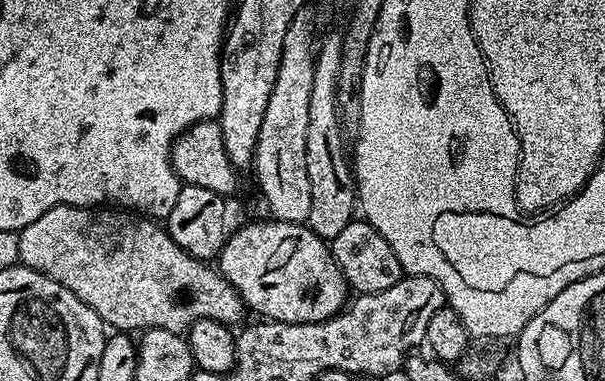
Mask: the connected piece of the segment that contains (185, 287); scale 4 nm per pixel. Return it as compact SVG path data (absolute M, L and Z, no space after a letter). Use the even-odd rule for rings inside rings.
M53 206L47 212L43 212L43 216L39 216L39 220L31 220L31 224L27 224L27 228L19 231L17 234L17 247L19 248L20 265L29 266L35 272L46 274L51 280L63 284L63 288L75 292L75 296L79 296L79 300L83 300L83 304L87 304L87 308L91 308L101 317L106 327L112 328L117 332L166 330L167 332L181 334L188 331L189 326L195 324L195 320L214 318L226 324L234 324L233 322L239 321L244 314L247 314L246 304L239 296L239 292L220 272L214 269L214 267L212 270L209 267L212 265L208 261L193 258L181 250L179 244L175 244L175 240L171 240L169 231L164 225L158 224L154 219L142 216L136 212L118 212L113 208L89 209L83 206Z

